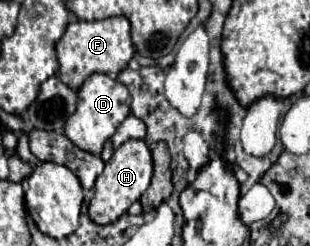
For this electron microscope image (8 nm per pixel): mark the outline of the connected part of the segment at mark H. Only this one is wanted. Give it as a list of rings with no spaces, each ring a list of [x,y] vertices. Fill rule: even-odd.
[[[131,139],[127,143],[123,143],[113,157],[105,163],[103,173],[97,177],[95,185],[93,185],[93,199],[89,201],[89,217],[93,223],[97,225],[107,225],[117,221],[149,187],[151,181],[151,173],[153,173],[153,159],[151,159],[151,151],[145,145],[145,141],[141,139]]]

